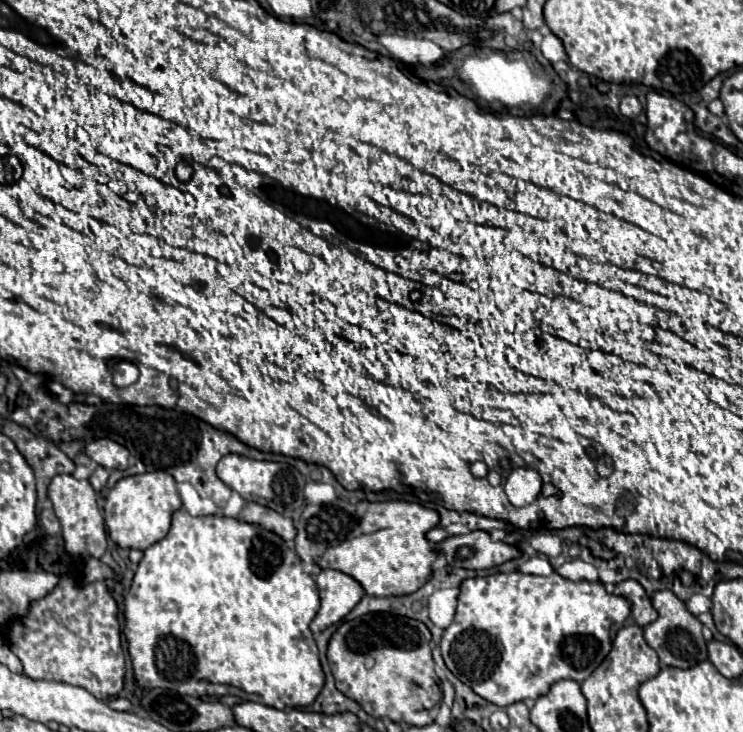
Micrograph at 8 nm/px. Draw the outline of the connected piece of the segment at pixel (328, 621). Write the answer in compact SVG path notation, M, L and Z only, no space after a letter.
M334 569L322 571L316 577L316 585L320 591L320 609L310 623L312 633L320 633L344 619L364 595L364 589L356 579Z

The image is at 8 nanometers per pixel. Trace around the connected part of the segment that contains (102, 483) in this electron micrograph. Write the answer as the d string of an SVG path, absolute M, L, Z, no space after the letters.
M98 467L92 475L90 475L90 483L92 483L92 487L94 487L94 491L96 493L100 493L104 487L106 487L106 481L108 481L108 471L104 469L104 467Z

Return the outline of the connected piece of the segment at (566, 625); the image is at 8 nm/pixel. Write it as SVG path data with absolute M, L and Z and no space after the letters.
M556 571L548 577L514 573L496 573L488 577L466 579L460 585L454 621L442 635L442 657L446 667L486 701L506 707L524 699L538 699L548 693L550 685L560 679L582 683L604 661L612 649L614 633L626 625L632 605L624 597L606 593L600 581L570 581Z

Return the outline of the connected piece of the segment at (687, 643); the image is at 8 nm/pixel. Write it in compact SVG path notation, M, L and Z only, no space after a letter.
M658 591L652 597L652 605L658 611L658 619L644 627L644 637L648 645L658 653L660 667L676 667L690 669L700 661L708 659L708 643L702 637L702 623L688 613L686 605L672 591Z

